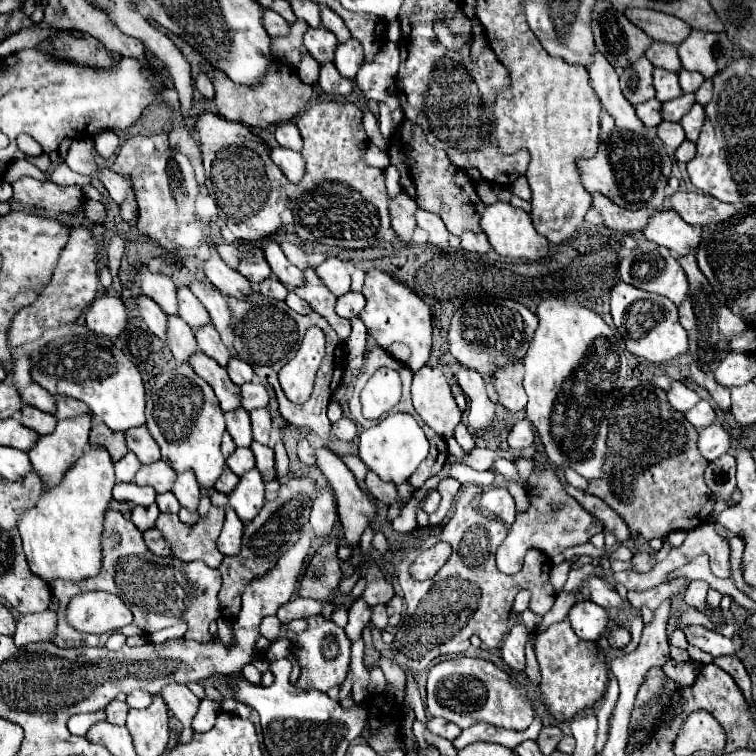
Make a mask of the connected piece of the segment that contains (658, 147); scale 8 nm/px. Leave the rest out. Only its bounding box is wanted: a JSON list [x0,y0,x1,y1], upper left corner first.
[577,129,673,209]

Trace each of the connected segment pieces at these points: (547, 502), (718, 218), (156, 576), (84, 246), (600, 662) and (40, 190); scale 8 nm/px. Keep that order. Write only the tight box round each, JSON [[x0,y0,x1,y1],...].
[[497,471,603,575],[669,193,737,225],[49,509,221,647],[7,229,99,347],[535,619,609,721],[13,175,83,209]]

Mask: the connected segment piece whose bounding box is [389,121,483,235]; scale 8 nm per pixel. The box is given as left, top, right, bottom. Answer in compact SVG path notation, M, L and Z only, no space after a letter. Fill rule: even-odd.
M405 121L401 129L403 129L401 133L407 133L407 137L403 135L401 141L397 141L397 133L395 133L391 137L391 143L389 143L389 159L391 159L391 165L395 165L401 173L401 187L403 189L417 189L417 197L413 197L417 201L417 205L421 209L427 209L431 213L441 215L445 227L453 235L461 235L463 231L475 231L475 233L481 231L479 213L481 213L483 203L481 203L475 189L475 183L467 175L467 171L453 165L443 151L433 149L425 141L425 135L423 135L419 125ZM401 145L409 145L405 149L405 157L401 155Z

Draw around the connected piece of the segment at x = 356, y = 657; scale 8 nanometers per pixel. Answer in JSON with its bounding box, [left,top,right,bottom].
[351,637,369,701]

